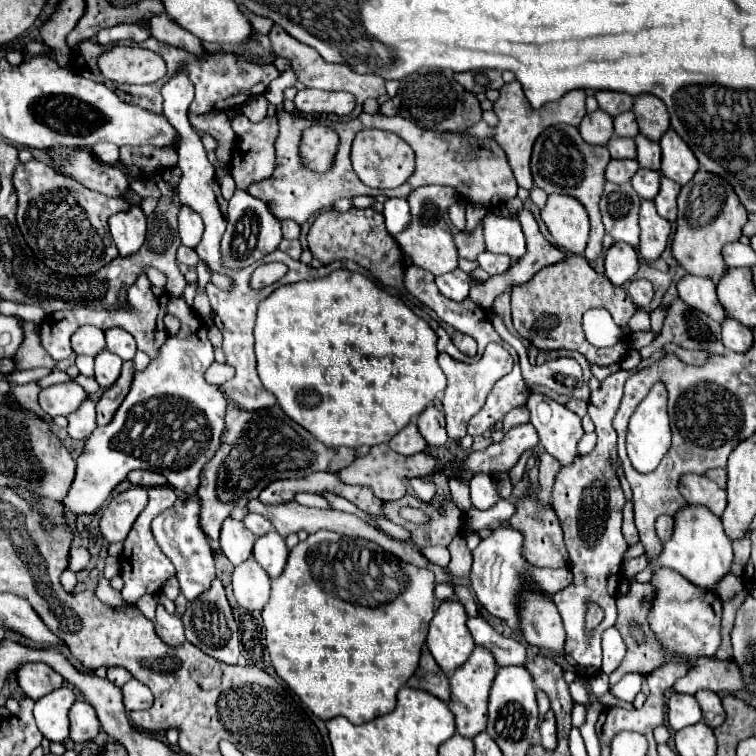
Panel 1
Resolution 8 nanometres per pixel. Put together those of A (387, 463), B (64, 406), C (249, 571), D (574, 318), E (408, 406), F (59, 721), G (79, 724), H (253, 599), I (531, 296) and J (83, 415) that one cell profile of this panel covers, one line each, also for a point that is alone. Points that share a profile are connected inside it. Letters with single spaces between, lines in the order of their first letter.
A
B
C H
D I
E
F
G
J

